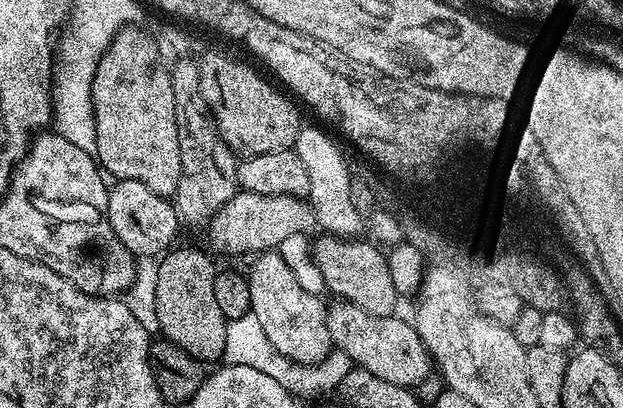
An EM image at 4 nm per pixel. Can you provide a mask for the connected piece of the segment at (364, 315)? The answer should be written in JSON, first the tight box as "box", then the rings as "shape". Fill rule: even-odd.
{"box":[328,300,434,387],"shape":[[[337,300],[335,304],[328,309],[330,339],[337,350],[349,356],[353,366],[365,369],[386,383],[405,387],[420,387],[429,380],[431,373],[428,372],[433,372],[434,362],[424,340],[409,322],[407,325],[400,315],[375,317],[349,301]]]}

